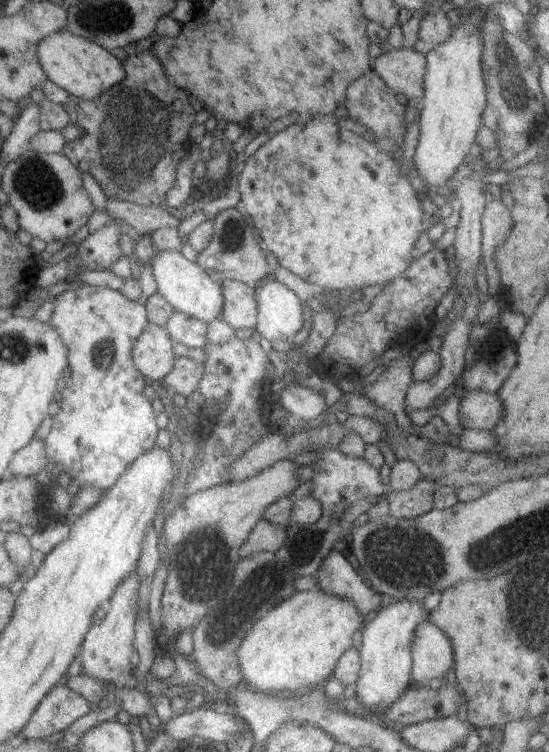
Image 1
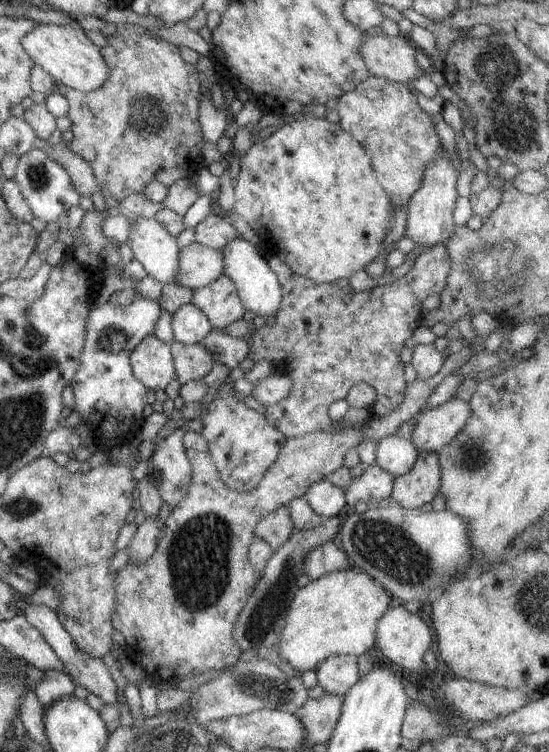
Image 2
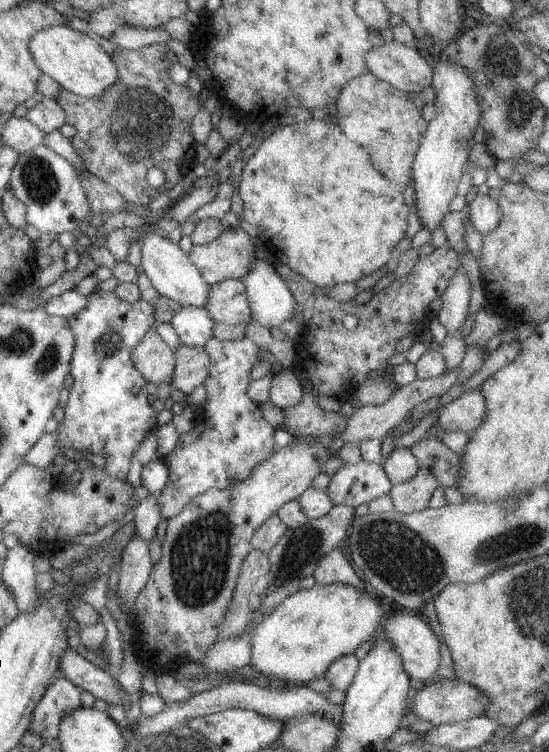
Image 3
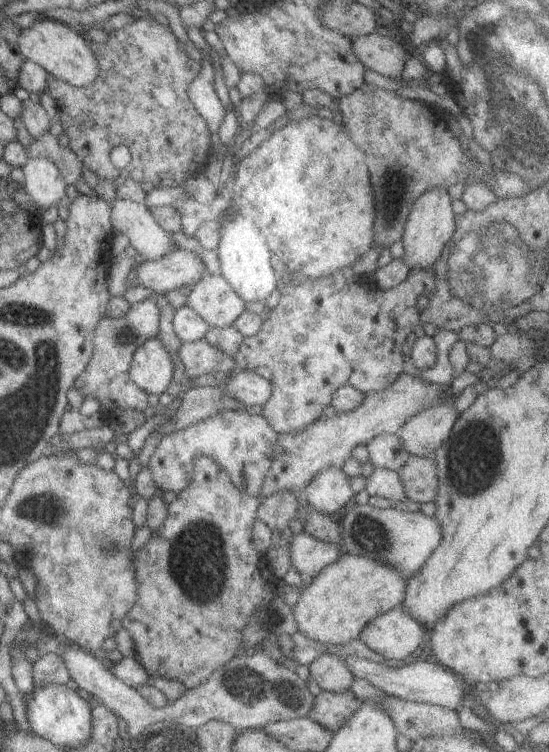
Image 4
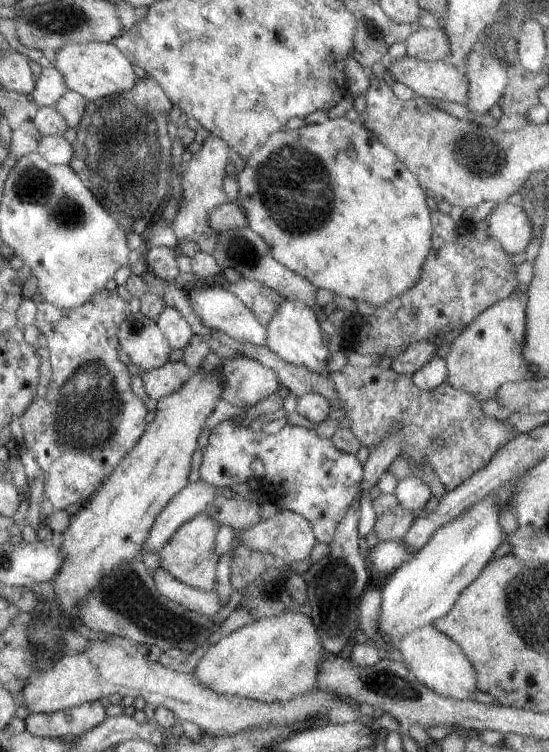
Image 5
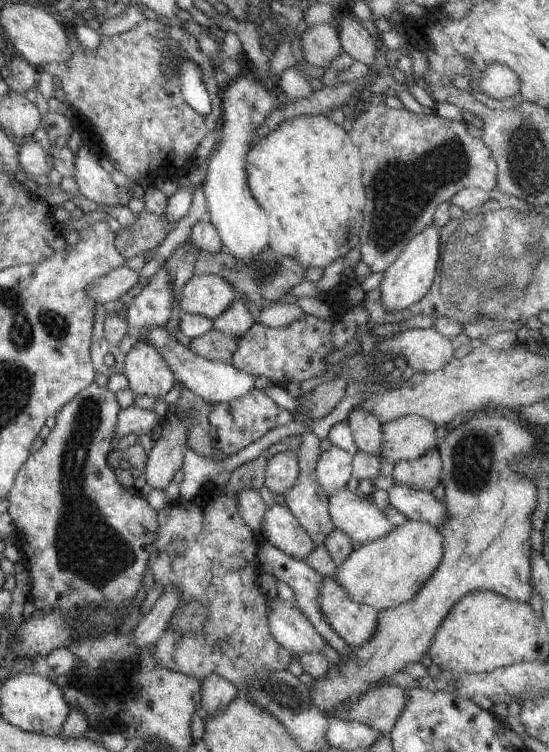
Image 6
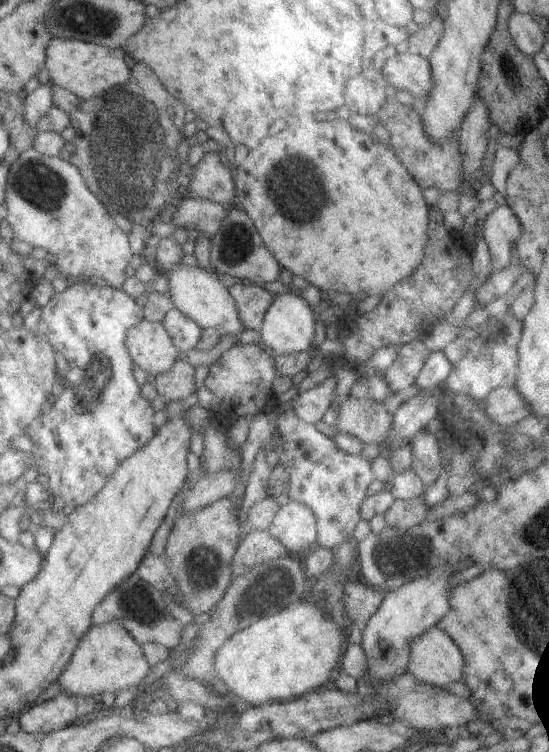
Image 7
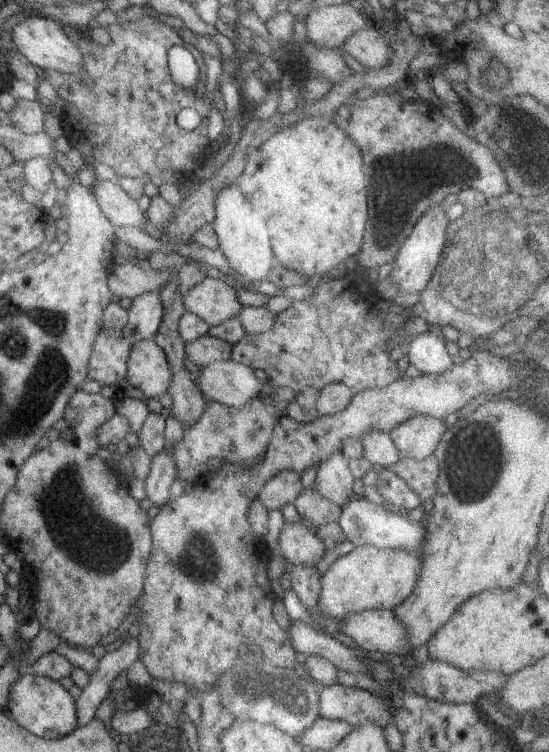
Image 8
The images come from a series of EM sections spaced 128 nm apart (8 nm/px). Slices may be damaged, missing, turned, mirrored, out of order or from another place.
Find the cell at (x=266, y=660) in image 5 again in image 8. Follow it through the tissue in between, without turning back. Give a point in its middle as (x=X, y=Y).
(x=368, y=579)

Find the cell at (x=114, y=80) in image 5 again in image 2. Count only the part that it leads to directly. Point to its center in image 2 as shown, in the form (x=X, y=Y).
(x=69, y=58)

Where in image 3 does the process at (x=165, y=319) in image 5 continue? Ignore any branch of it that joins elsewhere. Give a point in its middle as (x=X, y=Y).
(x=193, y=326)

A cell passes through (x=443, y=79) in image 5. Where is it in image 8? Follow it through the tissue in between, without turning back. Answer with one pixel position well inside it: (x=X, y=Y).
(x=368, y=47)

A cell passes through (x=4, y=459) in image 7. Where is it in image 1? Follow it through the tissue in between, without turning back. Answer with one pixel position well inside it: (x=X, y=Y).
(x=28, y=461)

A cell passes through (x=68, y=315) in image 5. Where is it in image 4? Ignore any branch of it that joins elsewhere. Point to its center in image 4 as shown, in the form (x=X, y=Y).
(x=107, y=378)

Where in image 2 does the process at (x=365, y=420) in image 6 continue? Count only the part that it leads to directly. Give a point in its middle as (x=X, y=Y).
(x=396, y=455)

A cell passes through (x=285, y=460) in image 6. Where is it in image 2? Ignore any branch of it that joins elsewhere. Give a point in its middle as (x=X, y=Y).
(x=275, y=528)

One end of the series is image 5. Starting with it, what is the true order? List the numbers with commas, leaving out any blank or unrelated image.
5, 7, 1, 3, 2, 4, 8, 6

